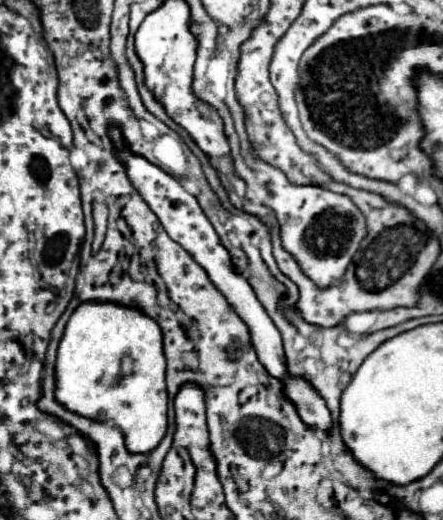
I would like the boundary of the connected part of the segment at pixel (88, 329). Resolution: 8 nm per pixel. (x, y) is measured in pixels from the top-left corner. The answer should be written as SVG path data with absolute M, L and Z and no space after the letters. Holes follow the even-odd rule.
M81 304L69 318L57 350L55 400L79 416L97 422L111 420L123 432L127 452L151 452L167 430L165 354L157 322L129 306ZM125 356L131 360L129 374L121 370Z

